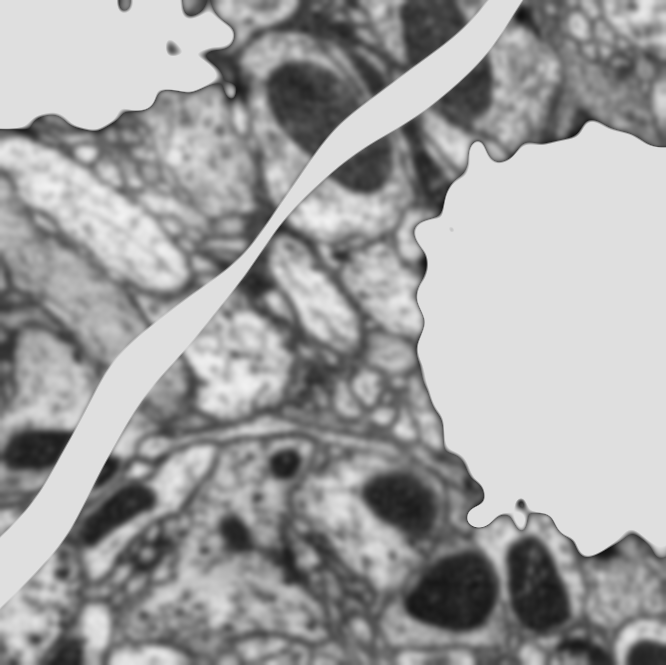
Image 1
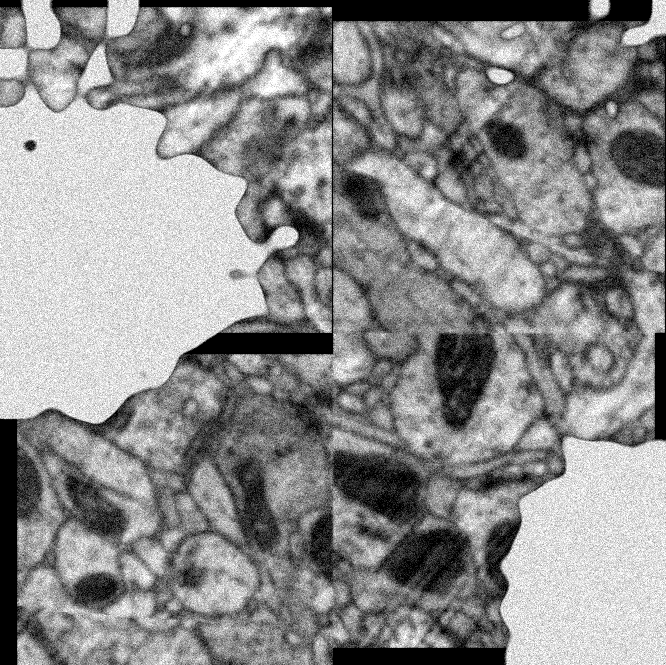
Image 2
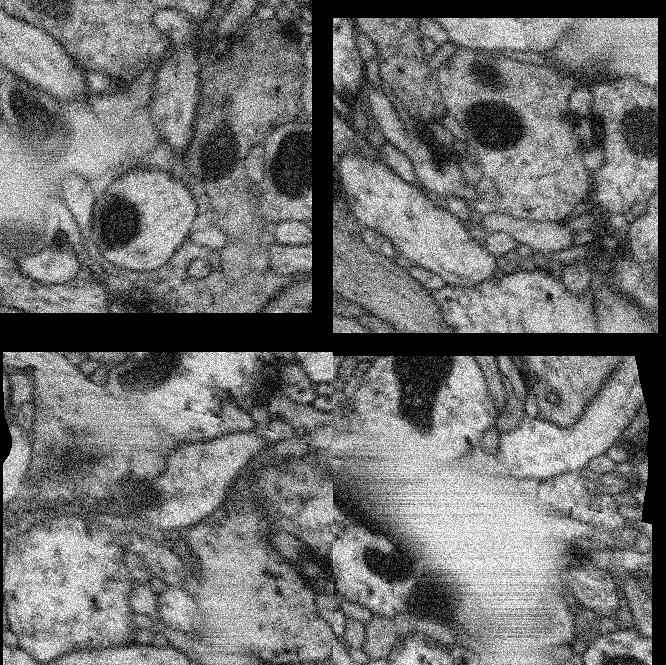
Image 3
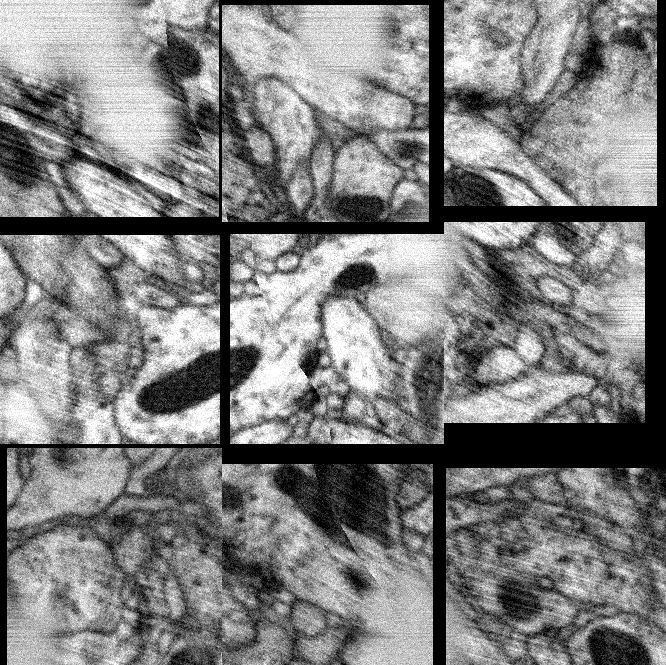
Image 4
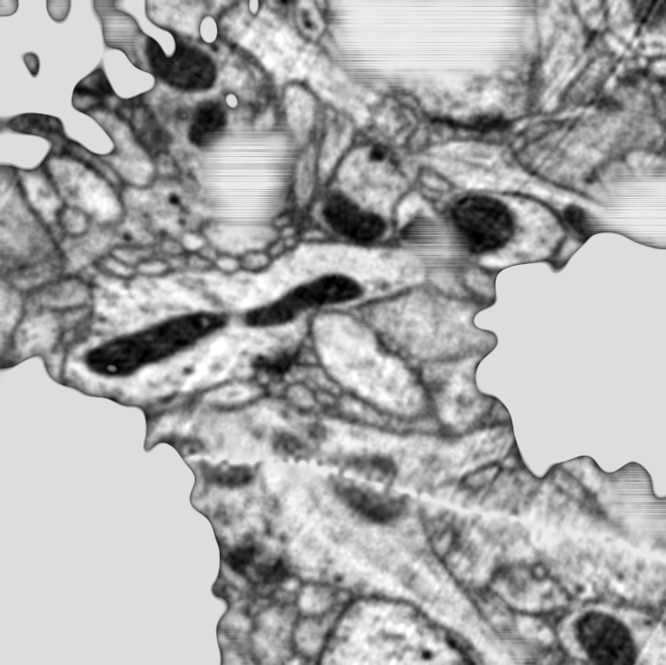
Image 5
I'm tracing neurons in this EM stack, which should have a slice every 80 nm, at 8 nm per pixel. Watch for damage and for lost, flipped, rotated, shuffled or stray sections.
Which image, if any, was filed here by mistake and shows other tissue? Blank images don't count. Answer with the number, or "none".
none

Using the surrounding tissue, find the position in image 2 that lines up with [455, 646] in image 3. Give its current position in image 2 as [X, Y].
[444, 606]

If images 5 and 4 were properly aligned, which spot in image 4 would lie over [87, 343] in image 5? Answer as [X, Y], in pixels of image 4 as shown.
[136, 378]

